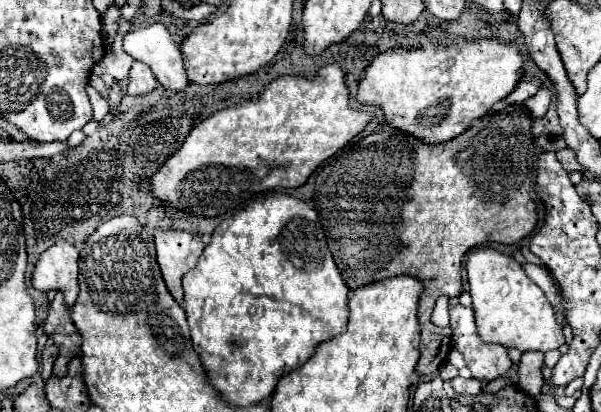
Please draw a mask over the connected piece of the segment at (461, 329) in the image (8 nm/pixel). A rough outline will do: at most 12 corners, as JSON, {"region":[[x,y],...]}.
{"region":[[450,307],[452,343],[474,379],[512,367],[506,347],[484,343],[474,309]]}

